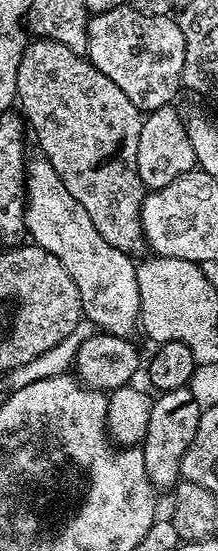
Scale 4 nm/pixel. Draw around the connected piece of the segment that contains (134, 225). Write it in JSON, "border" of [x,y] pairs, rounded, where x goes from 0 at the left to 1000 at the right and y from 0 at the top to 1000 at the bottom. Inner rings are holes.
{"border":[[[156,69],[147,74],[119,76],[115,94],[87,111],[73,185],[87,194],[96,191],[87,201],[142,232],[147,250],[156,245],[170,250],[174,263],[188,265],[183,279],[234,292],[271,328],[289,328],[289,336],[307,336],[307,350],[326,350],[326,358],[344,358],[344,365],[362,365],[362,372],[381,372],[381,379],[399,379],[399,394],[417,394],[417,408],[436,408],[436,416],[454,416],[454,430],[472,430],[472,437],[528,445],[528,452],[546,452],[596,466],[628,466],[647,454],[661,457],[674,443],[665,425],[647,419],[647,365],[656,359],[647,339],[656,341],[656,328],[638,321],[638,276],[651,272],[642,267],[647,245],[656,247],[656,209],[619,191],[601,191],[601,181],[564,171],[564,162],[546,162],[546,154],[528,154],[528,147],[509,147],[509,140],[454,132],[454,125],[436,125],[436,118],[408,113],[390,100],[326,96],[326,89],[307,89],[307,82],[271,82],[271,74]]]}

